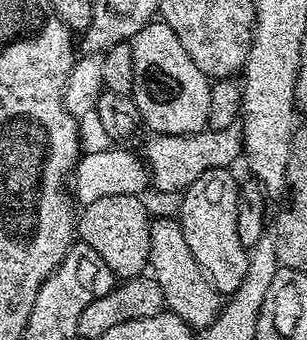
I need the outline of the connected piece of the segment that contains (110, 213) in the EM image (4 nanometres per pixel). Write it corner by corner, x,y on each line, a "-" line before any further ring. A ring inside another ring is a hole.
139,194
104,196
85,205
78,214
79,241
90,244
102,256
106,268
120,280
141,277
149,269
152,222
143,200

